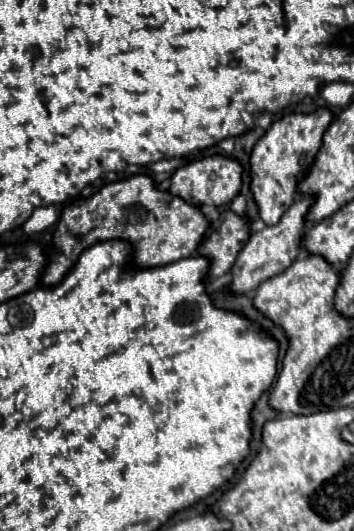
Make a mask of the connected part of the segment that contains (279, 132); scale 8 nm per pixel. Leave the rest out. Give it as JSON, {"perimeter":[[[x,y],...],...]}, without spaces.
{"perimeter":[[[319,108],[313,114],[287,114],[265,132],[265,136],[253,146],[249,156],[249,176],[251,176],[251,194],[259,210],[259,218],[269,226],[277,224],[283,212],[297,198],[297,180],[305,174],[309,162],[317,154],[323,134],[331,124],[333,114],[327,108]]]}

